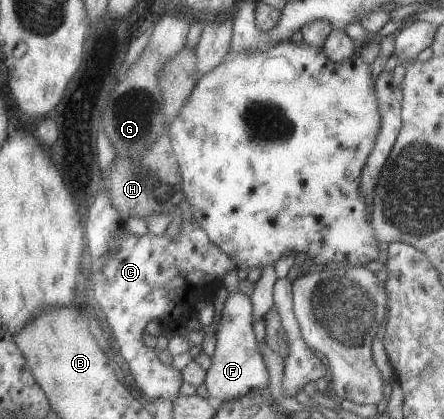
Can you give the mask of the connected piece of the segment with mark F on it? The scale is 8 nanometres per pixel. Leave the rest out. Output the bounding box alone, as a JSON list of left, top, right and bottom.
[204,291,268,402]

